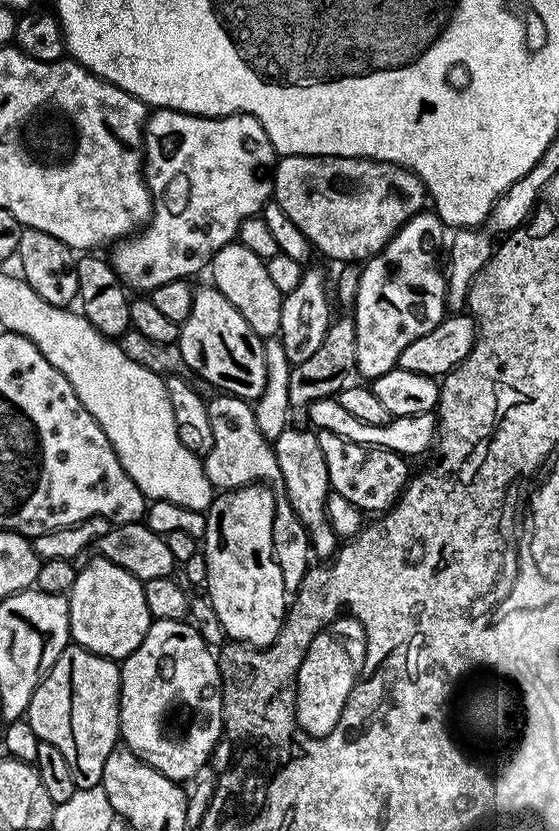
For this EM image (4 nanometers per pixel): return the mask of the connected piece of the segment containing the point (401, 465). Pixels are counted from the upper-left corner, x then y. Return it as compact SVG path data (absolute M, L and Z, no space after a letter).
M329 432L319 433L319 438L322 446L322 458L326 458L326 470L328 471L328 482L331 491L337 492L346 498L353 507L364 514L368 514L368 512L383 514L400 499L400 494L410 479L409 461L405 457L399 456L397 452L387 452L384 448L374 448L367 444L355 444L346 438L338 438L338 434L330 434Z

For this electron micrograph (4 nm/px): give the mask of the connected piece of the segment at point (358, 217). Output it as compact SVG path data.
M280 156L272 190L275 204L302 230L309 245L339 262L367 261L426 204L424 186L409 168L341 156Z

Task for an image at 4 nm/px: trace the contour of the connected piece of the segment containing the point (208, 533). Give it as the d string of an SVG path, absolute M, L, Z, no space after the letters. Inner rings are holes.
M248 484L246 487L221 491L215 495L205 513L202 553L207 568L204 585L206 597L222 623L225 635L234 642L249 647L267 649L279 636L288 609L288 593L282 570L273 558L273 518L276 509L275 491L267 485Z

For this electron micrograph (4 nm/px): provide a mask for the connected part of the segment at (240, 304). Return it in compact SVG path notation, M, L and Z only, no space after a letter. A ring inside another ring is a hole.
M233 242L214 253L210 265L211 272L211 287L217 288L222 298L226 298L226 302L230 302L230 306L234 306L234 310L238 310L242 318L246 318L246 326L250 326L254 334L267 338L275 337L279 333L284 296L278 290L278 286L274 286L270 274L266 274L266 261L258 258L258 254L251 250L246 250L246 246Z

